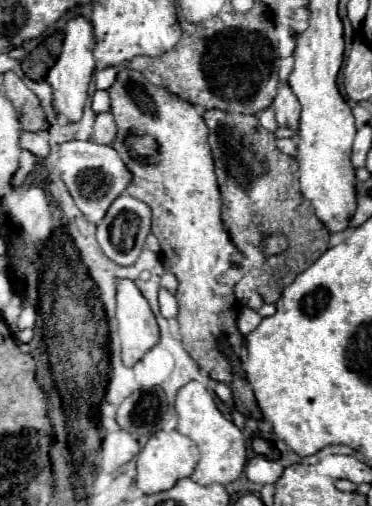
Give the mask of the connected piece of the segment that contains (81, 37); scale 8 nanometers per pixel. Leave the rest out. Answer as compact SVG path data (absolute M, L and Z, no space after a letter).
M74 18L66 24L64 30L66 38L62 44L62 54L56 60L56 64L52 66L52 70L46 76L46 82L52 86L52 106L56 114L62 114L68 118L68 122L78 122L82 118L82 108L84 102L88 98L88 84L92 80L96 62L92 56L94 50L94 34L92 34L92 26L86 18Z

